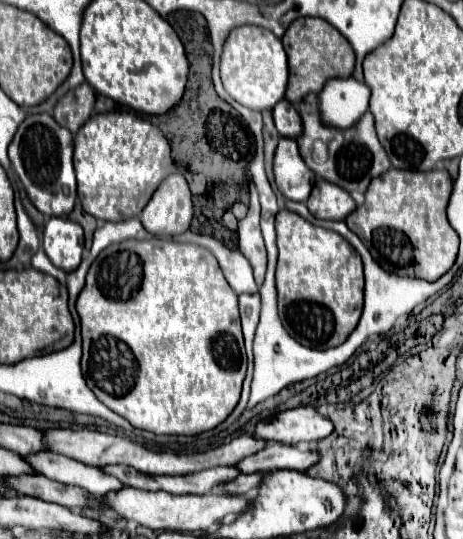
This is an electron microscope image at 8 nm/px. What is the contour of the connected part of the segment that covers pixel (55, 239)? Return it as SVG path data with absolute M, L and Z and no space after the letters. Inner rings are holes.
M51 217L43 227L43 249L51 263L63 271L75 271L81 263L85 237L79 223Z

